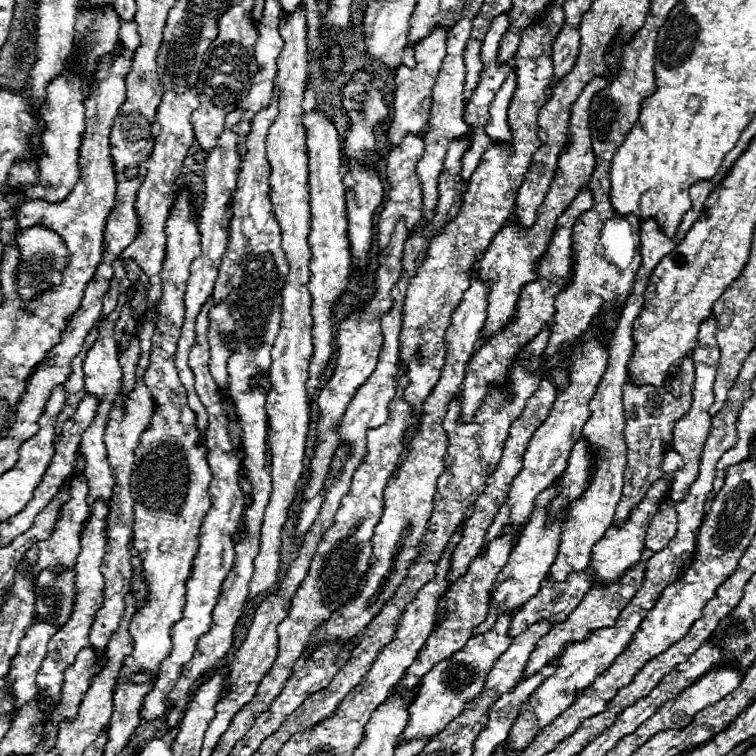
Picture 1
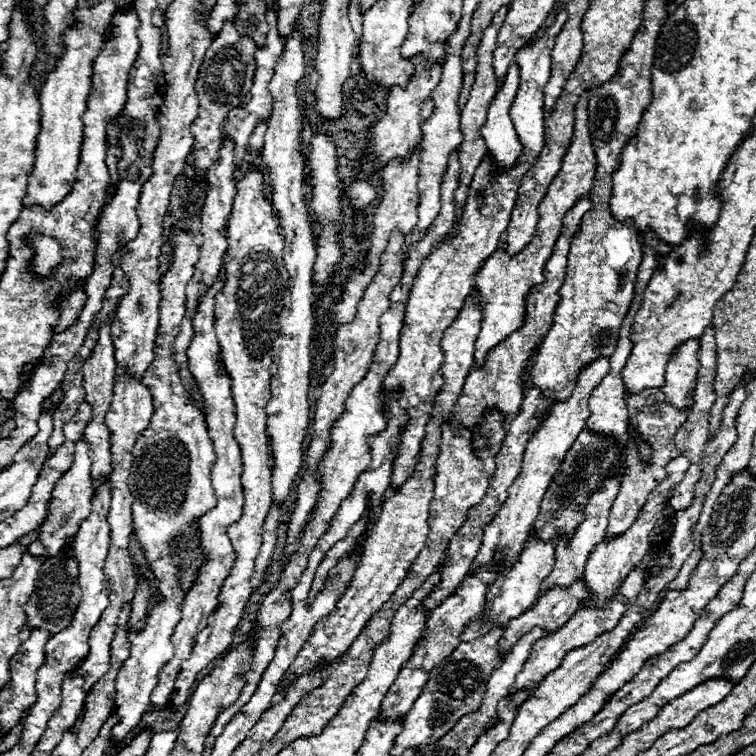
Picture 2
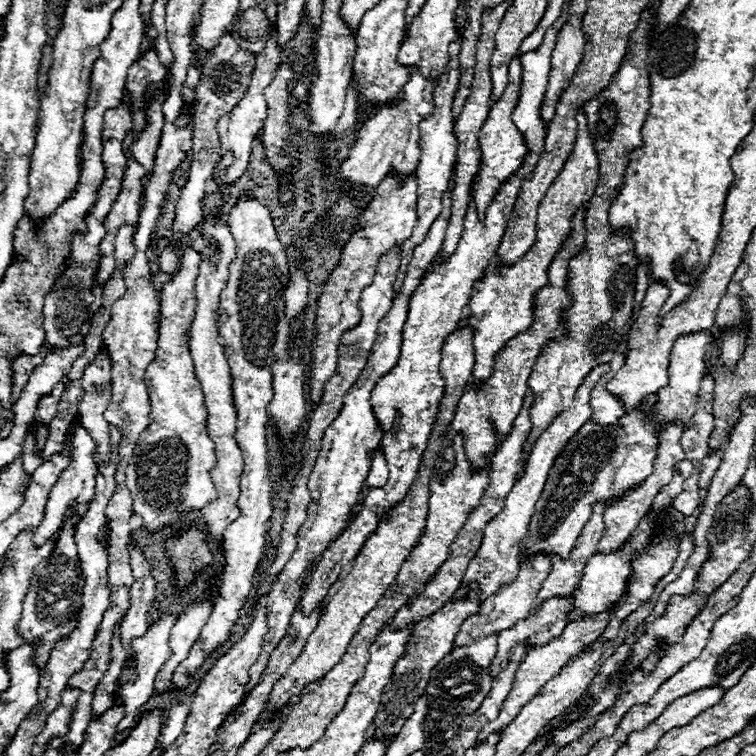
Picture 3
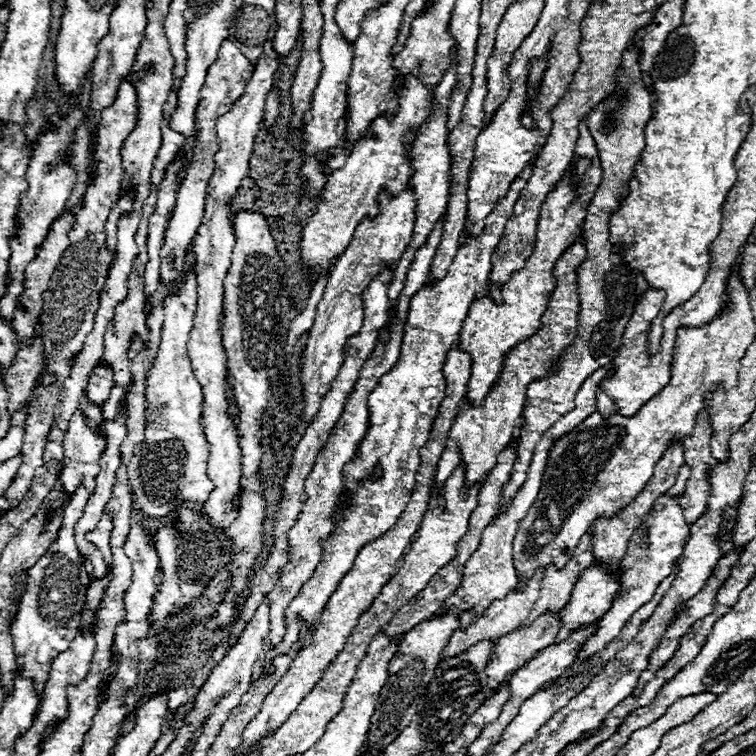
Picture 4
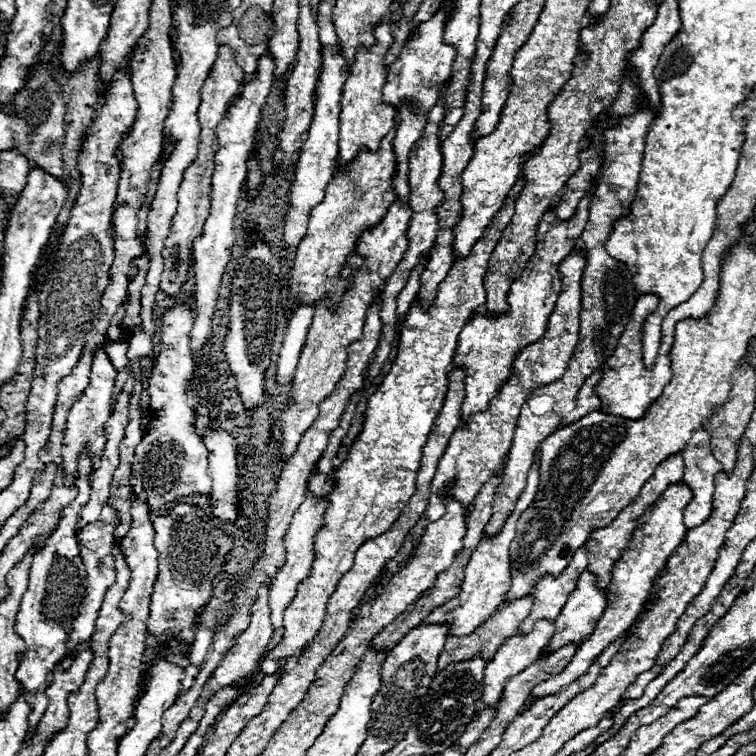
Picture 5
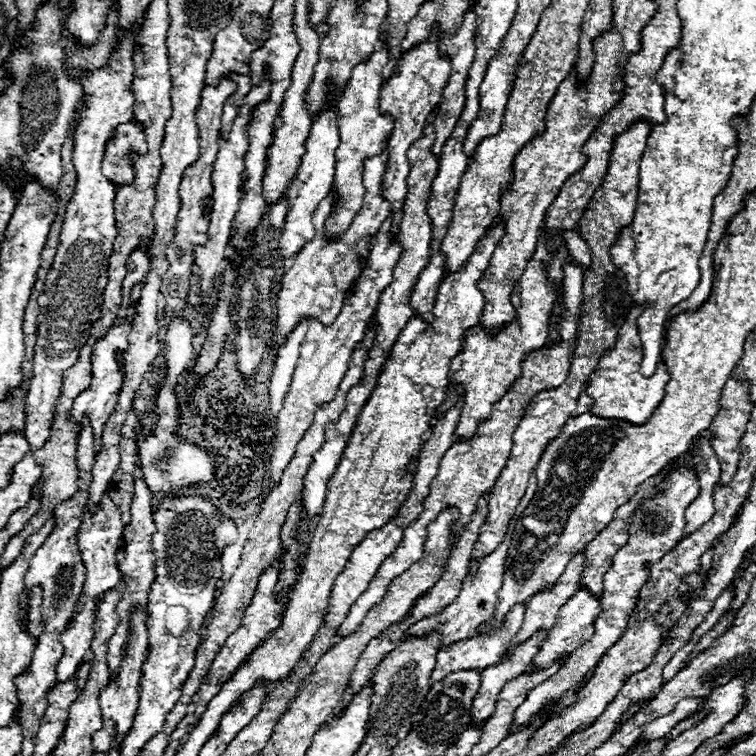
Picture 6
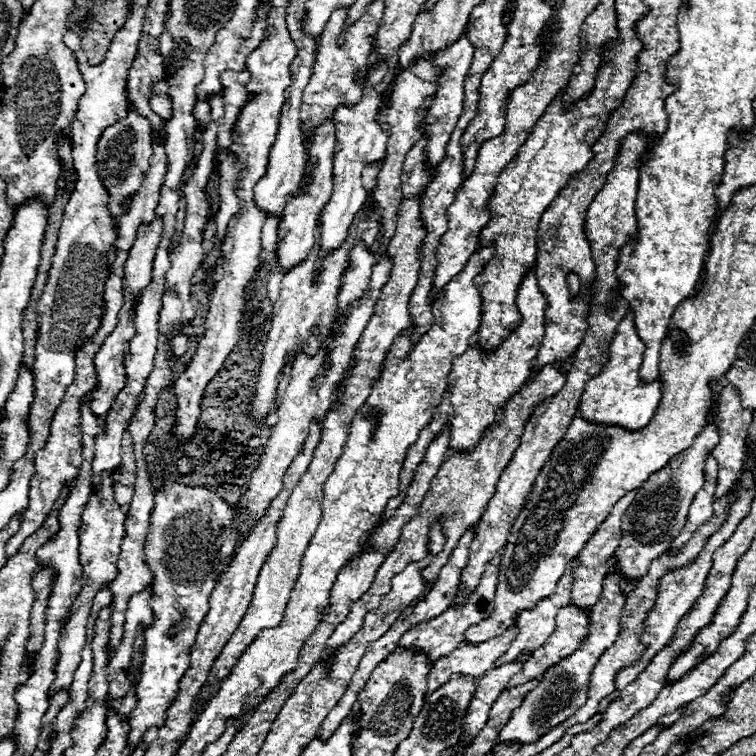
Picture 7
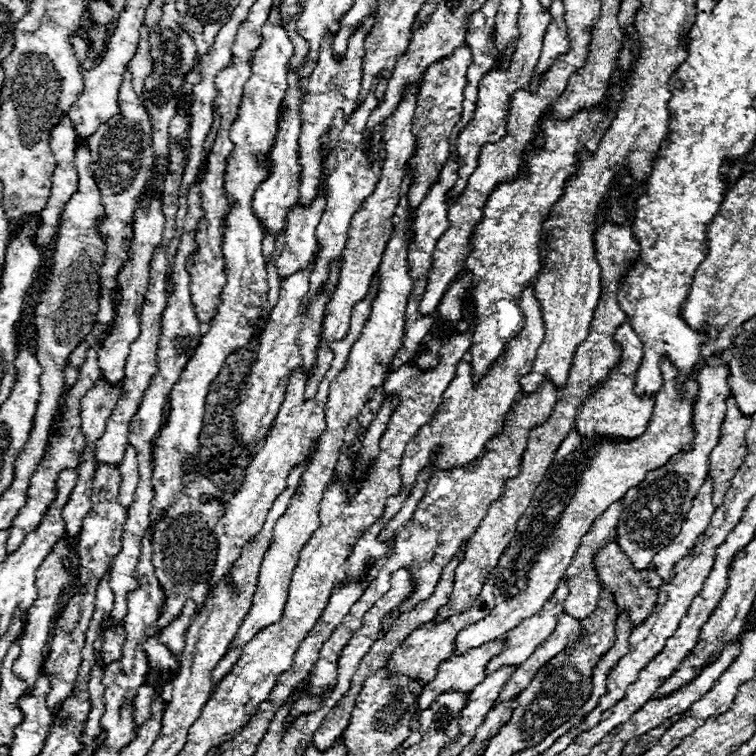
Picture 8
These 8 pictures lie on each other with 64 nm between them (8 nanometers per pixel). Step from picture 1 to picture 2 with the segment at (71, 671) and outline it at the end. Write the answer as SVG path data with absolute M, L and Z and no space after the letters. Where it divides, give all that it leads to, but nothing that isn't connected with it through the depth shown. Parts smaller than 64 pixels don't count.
M68 672L62 684L62 703L60 710L52 716L48 722L48 728L42 736L42 742L46 742L46 748L54 748L60 742L60 734L64 728L70 728L82 712L84 705L84 678L74 676L74 672Z

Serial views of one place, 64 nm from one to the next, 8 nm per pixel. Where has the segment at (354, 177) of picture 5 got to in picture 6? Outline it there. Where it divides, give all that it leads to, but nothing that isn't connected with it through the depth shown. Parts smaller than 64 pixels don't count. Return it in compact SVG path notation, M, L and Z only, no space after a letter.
M384 140L384 152L372 158L364 160L364 206L356 212L352 218L352 224L344 232L344 236L328 240L324 226L328 216L332 214L332 208L336 204L336 194L334 190L328 192L328 198L322 200L312 216L316 236L304 244L304 248L296 254L294 266L282 276L282 290L278 292L278 320L276 320L276 348L284 344L286 336L292 332L292 328L298 324L302 318L318 318L322 324L332 324L336 316L342 310L342 300L350 288L350 284L358 278L362 272L362 262L368 258L368 248L370 248L370 238L378 232L382 222L390 216L390 202L382 198L382 176L388 166L388 148Z

